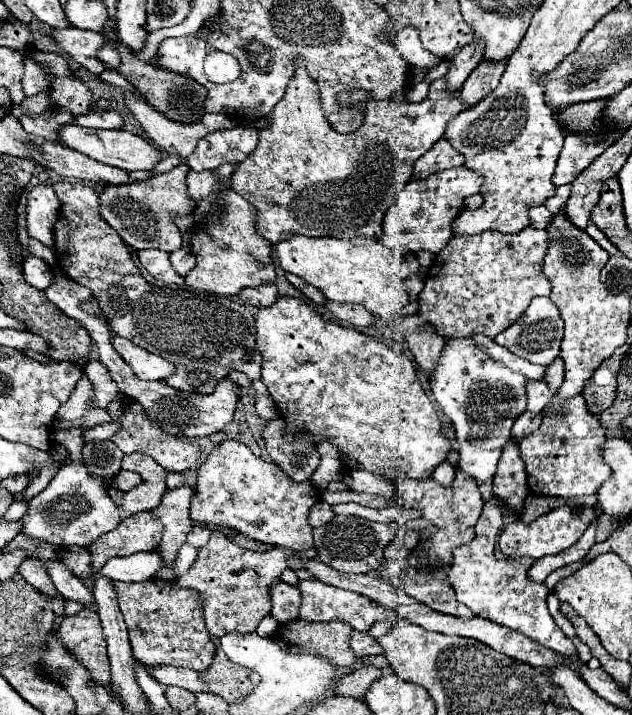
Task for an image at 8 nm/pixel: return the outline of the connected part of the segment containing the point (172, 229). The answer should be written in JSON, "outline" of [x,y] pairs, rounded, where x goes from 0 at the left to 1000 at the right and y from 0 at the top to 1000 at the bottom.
{"outline":[[[291,228],[278,236],[247,245],[234,253],[218,253],[206,259],[174,259],[158,270],[158,298],[187,323],[187,329],[212,348],[256,348],[272,354],[285,348],[288,329],[278,315],[278,303],[304,301],[310,287],[297,273],[294,245],[304,236]]]}

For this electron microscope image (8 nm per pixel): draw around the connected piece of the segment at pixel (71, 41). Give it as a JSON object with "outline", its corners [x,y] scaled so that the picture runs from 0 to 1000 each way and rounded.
{"outline":[[[104,38],[104,41],[85,41],[82,52],[104,74],[114,77],[117,85],[123,85],[139,99],[155,105],[168,97],[168,91],[161,85],[155,85],[155,80],[152,80],[155,69],[171,57],[161,46]]]}

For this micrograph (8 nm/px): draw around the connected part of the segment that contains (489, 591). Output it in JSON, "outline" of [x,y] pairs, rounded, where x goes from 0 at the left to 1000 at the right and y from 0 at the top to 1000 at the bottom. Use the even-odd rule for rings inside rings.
{"outline":[[[778,695],[766,703],[763,720],[753,734],[753,751],[725,768],[718,768],[718,785],[715,799],[709,801],[709,813],[722,827],[722,835],[728,843],[747,852],[750,860],[766,863],[772,869],[782,869],[788,874],[797,874],[810,883],[820,883],[832,888],[835,894],[886,913],[889,919],[902,922],[911,930],[924,930],[911,913],[911,905],[905,897],[883,880],[877,866],[867,857],[864,835],[870,832],[870,824],[864,815],[845,815],[835,807],[835,799],[845,787],[842,779],[810,779],[810,782],[785,782],[782,776],[782,759],[796,734],[794,712],[797,701],[791,695]]]}

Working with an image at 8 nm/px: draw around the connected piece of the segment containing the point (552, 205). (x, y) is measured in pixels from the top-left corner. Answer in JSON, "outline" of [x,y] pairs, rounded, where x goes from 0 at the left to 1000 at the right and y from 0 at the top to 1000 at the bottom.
{"outline":[[[892,259],[892,262],[883,262],[880,264],[880,270],[873,273],[873,276],[867,276],[864,278],[864,290],[867,290],[867,295],[870,298],[880,298],[896,281],[899,281],[899,276],[902,276],[902,259]]]}

